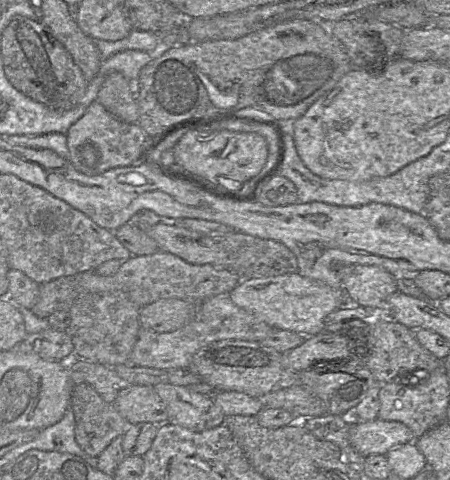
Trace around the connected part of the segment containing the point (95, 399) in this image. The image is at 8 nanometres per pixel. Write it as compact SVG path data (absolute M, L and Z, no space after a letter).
M86 383L74 386L68 411L74 415L76 443L91 457L97 458L115 438L124 435L129 426L114 405L104 401L98 392Z

